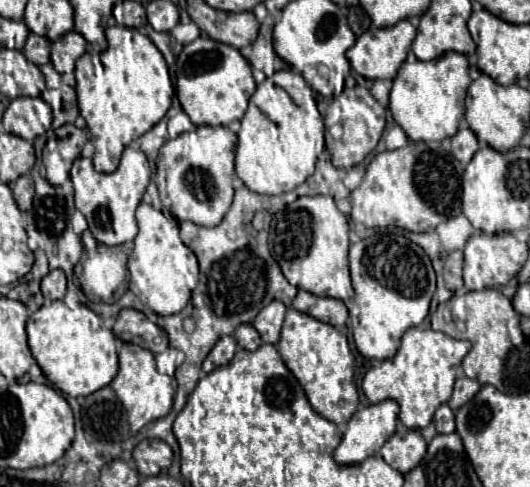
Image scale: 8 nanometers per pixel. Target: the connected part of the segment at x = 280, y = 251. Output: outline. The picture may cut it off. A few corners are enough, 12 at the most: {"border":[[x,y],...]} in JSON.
{"border":[[332,196],[276,212],[268,246],[286,280],[354,298],[348,218]]}

